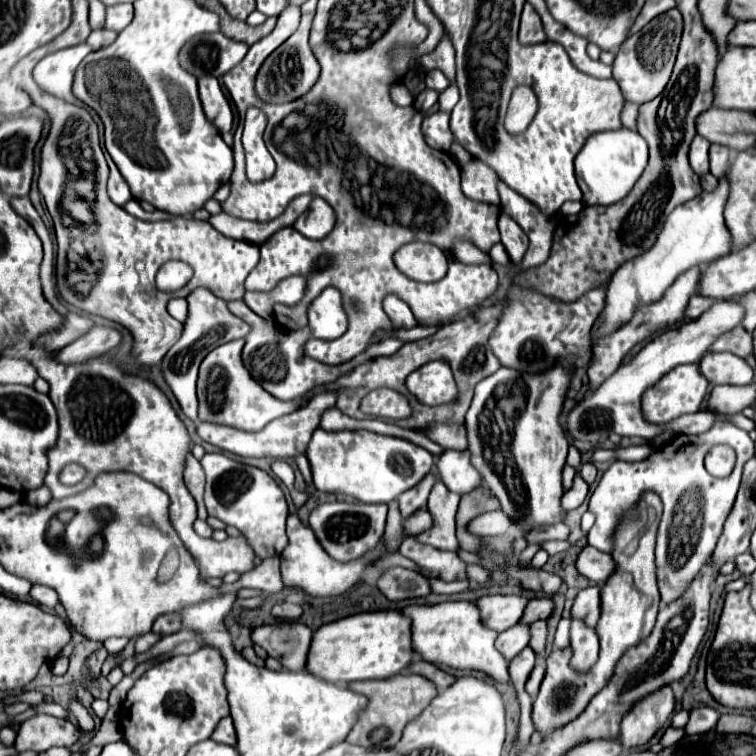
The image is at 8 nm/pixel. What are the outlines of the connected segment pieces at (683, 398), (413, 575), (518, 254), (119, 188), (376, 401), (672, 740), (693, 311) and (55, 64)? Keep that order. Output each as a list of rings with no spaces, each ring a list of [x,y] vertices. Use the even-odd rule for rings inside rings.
[[[682,364],[678,368],[672,368],[642,394],[642,414],[650,424],[666,424],[682,414],[698,412],[706,392],[708,392],[708,382],[704,380],[704,376],[700,376],[698,364]]]
[[[400,566],[382,572],[382,576],[378,578],[378,588],[388,600],[406,600],[430,594],[428,580],[422,574]]]
[[[500,214],[498,228],[502,237],[502,244],[506,246],[512,262],[520,264],[524,254],[526,254],[526,248],[528,248],[528,236],[508,214]]]
[[[110,156],[106,158],[108,160],[108,166],[110,166],[110,178],[108,178],[108,194],[112,198],[114,204],[118,206],[124,206],[132,196],[130,196],[130,188],[126,184],[126,180],[122,178],[122,174],[118,172],[116,164],[110,160]]]
[[[386,388],[370,392],[362,400],[360,410],[364,414],[374,414],[374,416],[394,418],[394,420],[400,420],[400,418],[408,418],[410,416],[408,400],[402,394],[398,394],[394,390],[386,390]]]
[[[666,728],[662,738],[660,738],[660,744],[662,746],[672,746],[672,744],[676,744],[682,738],[684,738],[684,730],[682,728]]]
[[[692,296],[688,300],[688,306],[686,306],[686,312],[684,316],[686,318],[698,318],[706,308],[710,308],[716,300],[708,300],[708,298],[702,298],[702,296]]]
[[[84,42],[84,44],[78,44],[78,46],[70,46],[70,48],[64,48],[60,52],[48,54],[34,68],[34,80],[36,80],[36,84],[44,92],[48,92],[52,96],[58,96],[58,98],[62,98],[66,102],[72,102],[76,106],[84,106],[72,94],[72,78],[74,78],[74,72],[78,68],[78,64],[90,52],[92,52],[92,48]]]

